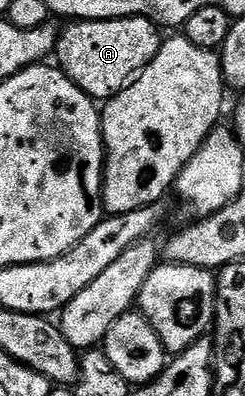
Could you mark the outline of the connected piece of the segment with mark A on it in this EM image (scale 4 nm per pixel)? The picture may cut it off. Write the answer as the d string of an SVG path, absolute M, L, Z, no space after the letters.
M116 17L113 21L74 20L60 30L56 64L88 97L104 103L122 93L155 59L163 40L158 26L145 17Z

